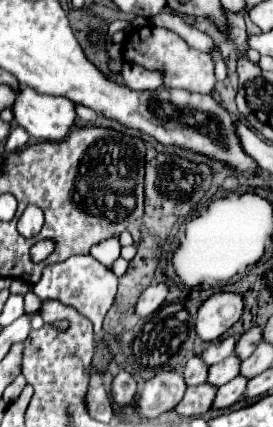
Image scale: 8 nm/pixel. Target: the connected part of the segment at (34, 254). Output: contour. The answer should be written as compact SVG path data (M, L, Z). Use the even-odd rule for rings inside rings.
M42 240L42 242L38 242L30 248L30 258L32 258L32 262L42 262L42 260L48 258L48 254L52 250L54 250L54 242L52 240Z

